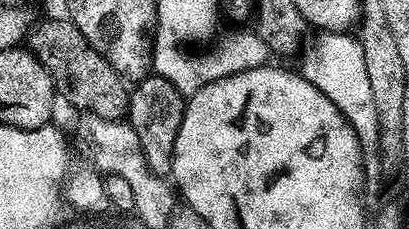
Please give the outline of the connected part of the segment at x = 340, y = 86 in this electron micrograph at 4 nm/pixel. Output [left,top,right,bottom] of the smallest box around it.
[301,31,381,167]

